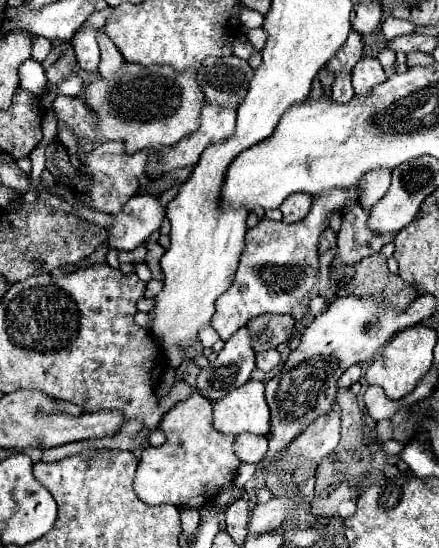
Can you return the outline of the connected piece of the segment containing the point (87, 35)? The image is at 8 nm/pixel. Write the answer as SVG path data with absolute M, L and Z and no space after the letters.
M80 27L72 37L78 65L86 71L96 71L100 63L100 49L96 37L98 37L98 29L94 27Z

